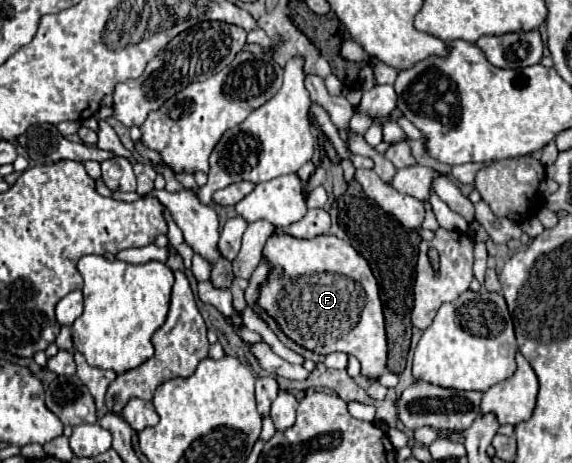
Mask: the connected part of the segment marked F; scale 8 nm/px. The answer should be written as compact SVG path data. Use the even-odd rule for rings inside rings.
M273 234L263 256L273 264L273 274L261 290L259 308L267 310L293 342L323 356L331 352L353 354L361 362L361 376L379 380L387 372L385 318L379 286L367 260L347 240L331 234L313 240Z

